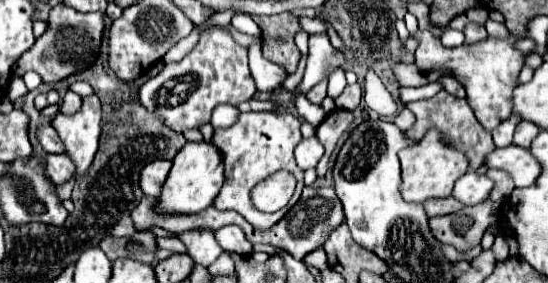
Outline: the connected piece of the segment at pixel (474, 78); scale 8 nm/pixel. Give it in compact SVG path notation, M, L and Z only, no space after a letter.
M416 31L412 39L418 41L418 49L416 49L418 71L430 73L442 69L450 73L458 83L462 83L464 89L468 91L468 103L486 131L492 131L512 115L512 89L516 85L516 77L520 69L524 67L524 55L514 49L516 39L512 35L510 39L504 41L488 37L482 43L462 45L456 49L444 47L440 39L430 31Z

